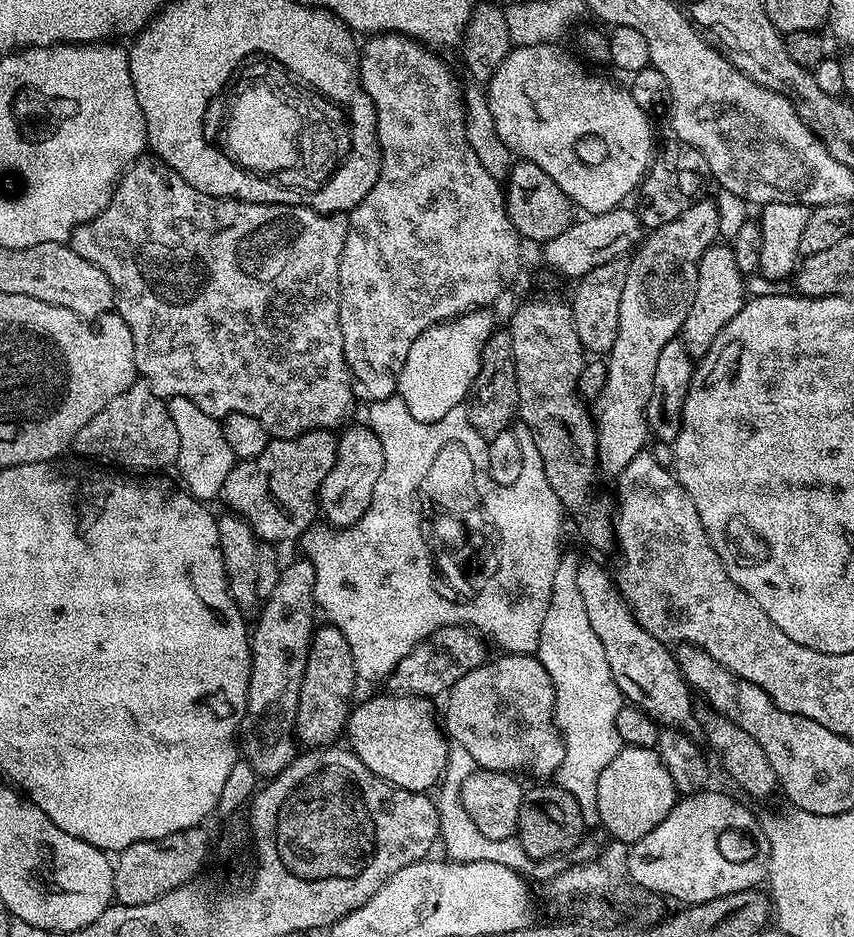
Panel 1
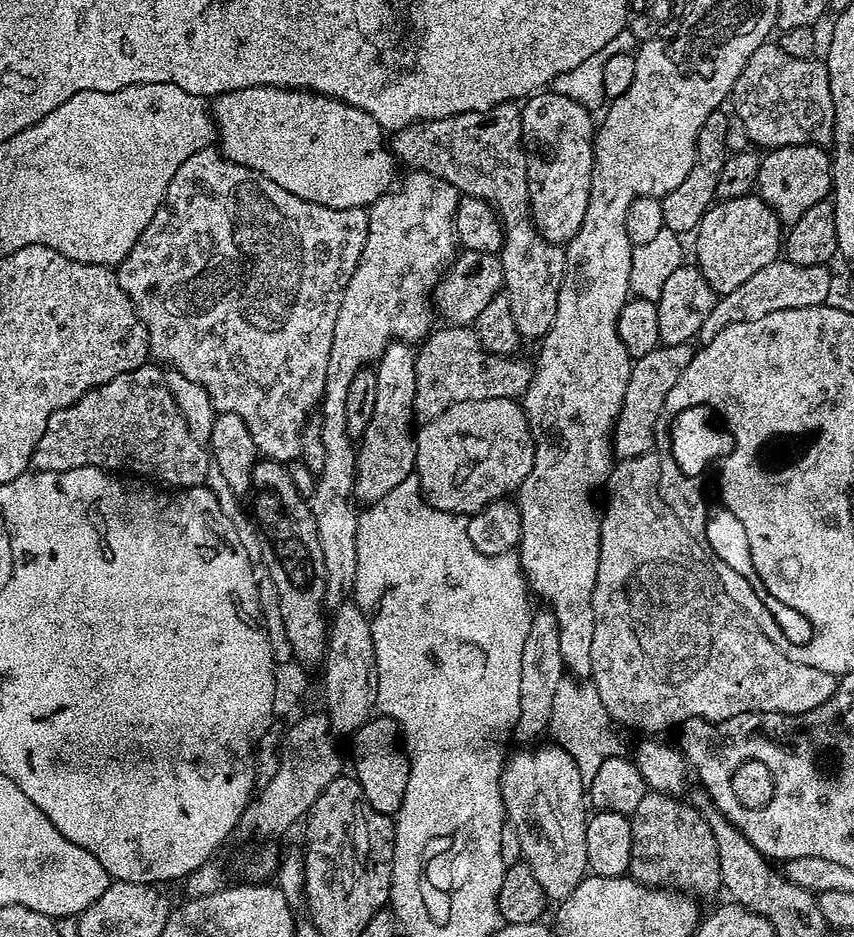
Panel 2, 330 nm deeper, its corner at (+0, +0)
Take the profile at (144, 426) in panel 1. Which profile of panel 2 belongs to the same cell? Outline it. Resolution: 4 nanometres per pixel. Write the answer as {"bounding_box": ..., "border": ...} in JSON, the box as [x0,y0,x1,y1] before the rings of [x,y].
{"bounding_box":[31,367,209,490],"border":[[[152,367],[135,368],[126,374],[118,374],[118,378],[110,378],[110,382],[82,394],[78,402],[50,414],[50,422],[46,422],[46,430],[42,430],[38,446],[34,446],[31,467],[37,472],[61,472],[79,468],[119,470],[176,490],[203,485],[208,479],[209,453],[205,445],[197,442],[194,434],[190,434],[186,418],[182,418],[182,410],[178,410],[178,402],[174,402],[170,386],[166,386],[164,372],[159,367]]]}

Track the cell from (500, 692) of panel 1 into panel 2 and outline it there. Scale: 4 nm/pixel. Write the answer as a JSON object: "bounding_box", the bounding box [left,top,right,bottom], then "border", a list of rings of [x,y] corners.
{"bounding_box":[500,743,590,902],"border":[[[547,743],[531,750],[516,750],[520,752],[513,756],[511,753],[502,770],[500,785],[507,823],[518,830],[518,842],[522,842],[523,863],[534,870],[549,901],[559,902],[584,881],[589,871],[586,826],[590,808],[586,803],[586,781],[578,774],[574,758],[559,744]]]}

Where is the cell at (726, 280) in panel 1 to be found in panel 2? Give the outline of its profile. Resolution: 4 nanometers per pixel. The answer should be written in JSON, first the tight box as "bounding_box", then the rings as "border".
{"bounding_box":[694,194,782,297],"border":[[[753,194],[713,203],[696,228],[694,239],[695,263],[717,297],[721,297],[730,294],[730,290],[738,290],[762,266],[770,266],[770,262],[777,260],[782,252],[782,225],[772,207]]]}

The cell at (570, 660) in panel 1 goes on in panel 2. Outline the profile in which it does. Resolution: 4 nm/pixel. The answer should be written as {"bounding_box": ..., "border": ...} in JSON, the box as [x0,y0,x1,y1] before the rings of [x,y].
{"bounding_box":[550,678,617,781],"border":[[[565,678],[558,682],[558,690],[554,690],[554,710],[550,725],[550,736],[574,758],[574,766],[578,766],[578,774],[584,781],[590,781],[598,774],[606,757],[600,752],[617,755],[616,736],[612,733],[614,721],[608,717],[606,706],[602,706],[602,698],[598,698],[598,690],[590,682],[581,682],[576,678]]]}

